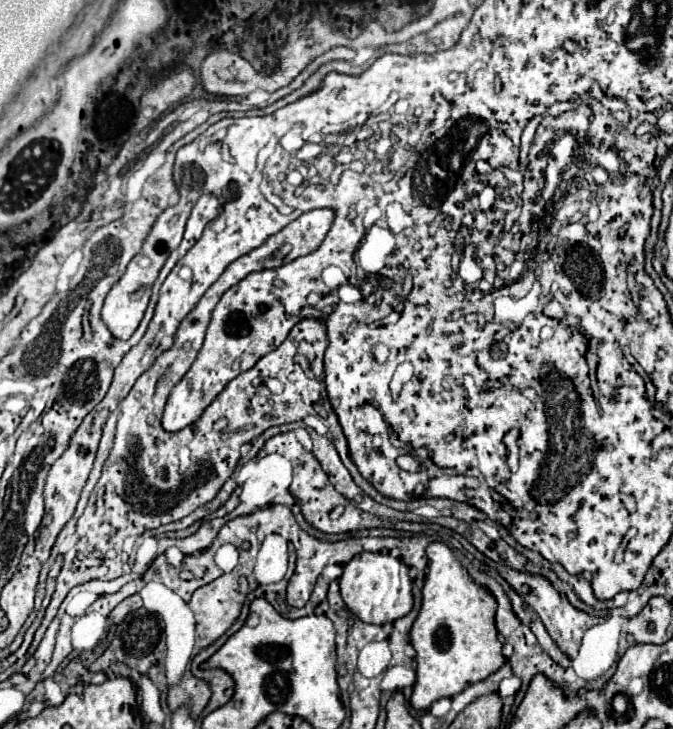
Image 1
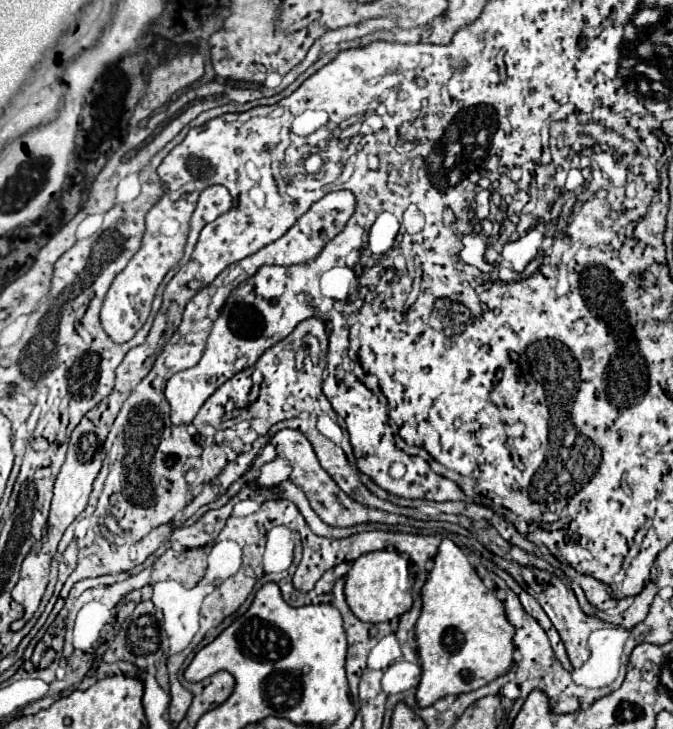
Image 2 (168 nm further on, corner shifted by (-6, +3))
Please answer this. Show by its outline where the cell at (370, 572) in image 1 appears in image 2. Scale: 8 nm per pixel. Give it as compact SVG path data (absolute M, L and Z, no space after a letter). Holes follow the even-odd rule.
M372 551L360 555L350 573L345 576L344 594L350 611L366 623L382 623L400 617L412 607L412 575L408 573L408 561L405 554L390 551Z

